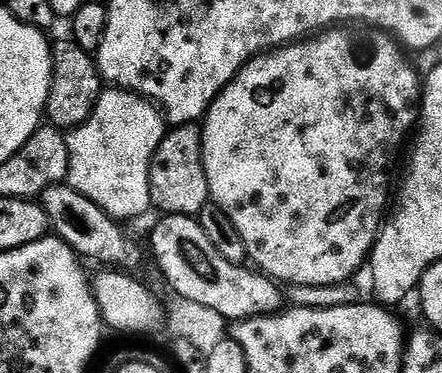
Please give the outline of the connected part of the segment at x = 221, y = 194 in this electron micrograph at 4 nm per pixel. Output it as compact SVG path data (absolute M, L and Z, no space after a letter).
M328 27L322 31L316 32L314 35L308 36L306 39L300 39L290 45L284 45L278 49L272 49L260 56L248 61L244 65L242 71L227 86L219 92L219 97L207 108L207 116L202 118L201 128L203 130L203 166L205 167L205 175L209 183L209 191L211 192L210 200L214 204L221 207L221 211L225 211L225 215L229 215L229 219L233 219L233 224L237 227L237 231L241 231L241 239L245 239L245 247L247 248L248 258L253 262L266 276L274 279L276 282L284 283L288 281L288 286L294 285L339 285L343 282L350 282L355 276L354 273L359 268L366 266L369 261L371 248L375 246L375 240L379 238L379 230L385 221L387 209L387 192L390 191L391 185L387 182L386 165L390 163L391 156L399 149L399 144L407 137L407 132L414 130L417 125L417 106L421 101L421 77L411 70L411 65L406 61L404 50L400 48L394 37L386 32L380 31L374 27Z

